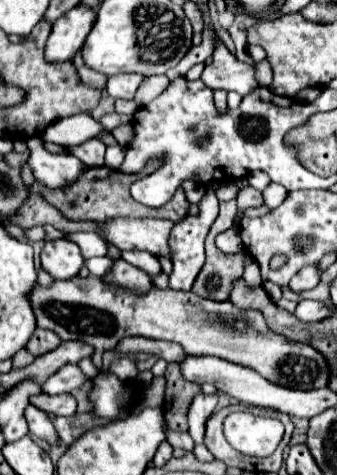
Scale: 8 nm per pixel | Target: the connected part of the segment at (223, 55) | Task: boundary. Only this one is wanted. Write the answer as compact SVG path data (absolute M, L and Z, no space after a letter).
M221 40L217 42L217 50L213 54L213 64L205 66L201 80L213 90L217 90L217 88L235 90L241 96L245 96L245 92L251 92L253 88L257 88L257 82L253 80L253 66L239 62L225 48L225 44Z

